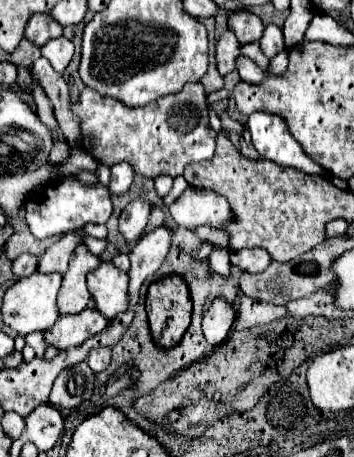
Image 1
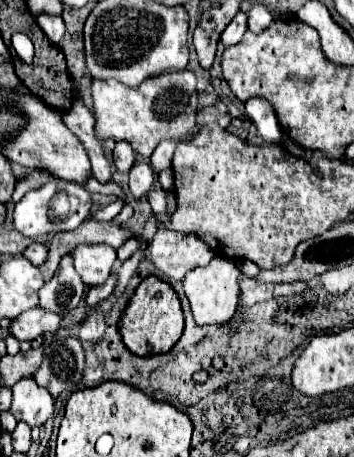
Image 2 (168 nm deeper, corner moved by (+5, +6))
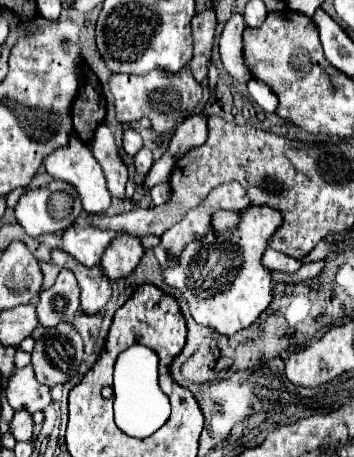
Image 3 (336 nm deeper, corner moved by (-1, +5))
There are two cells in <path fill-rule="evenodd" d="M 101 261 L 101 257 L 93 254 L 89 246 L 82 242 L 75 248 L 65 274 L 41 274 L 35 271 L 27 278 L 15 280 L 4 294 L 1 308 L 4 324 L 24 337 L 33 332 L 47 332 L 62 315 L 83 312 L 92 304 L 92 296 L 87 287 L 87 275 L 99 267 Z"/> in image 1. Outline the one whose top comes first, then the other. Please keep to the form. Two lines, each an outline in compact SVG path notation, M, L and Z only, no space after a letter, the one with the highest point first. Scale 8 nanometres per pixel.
M83 242L77 245L69 261L67 272L57 295L59 311L62 315L83 312L92 304L92 296L87 287L87 275L101 265L101 257L89 250Z
M37 271L27 278L15 280L4 294L1 308L4 324L22 337L33 332L45 333L53 328L55 322L62 316L57 303L62 282L63 275L60 273L41 274Z

